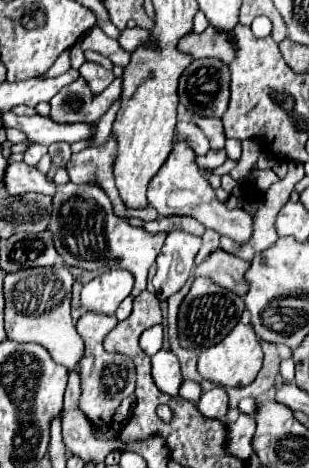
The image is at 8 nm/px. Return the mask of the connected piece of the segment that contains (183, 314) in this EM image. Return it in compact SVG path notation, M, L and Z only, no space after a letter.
M196 277L188 295L184 297L180 309L178 309L178 341L180 347L202 351L216 343L220 343L240 321L240 315L244 311L244 301L240 295L218 287L206 277Z

